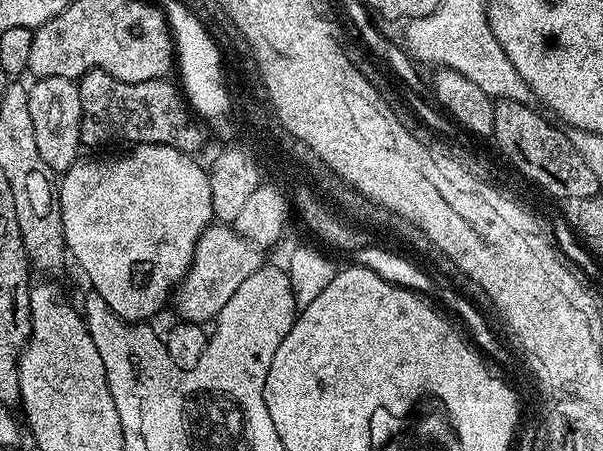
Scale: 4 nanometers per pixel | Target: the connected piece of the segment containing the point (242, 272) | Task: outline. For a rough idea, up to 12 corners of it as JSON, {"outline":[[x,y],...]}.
{"outline":[[214,222],[173,288],[176,318],[202,325],[255,269],[262,248]]}

